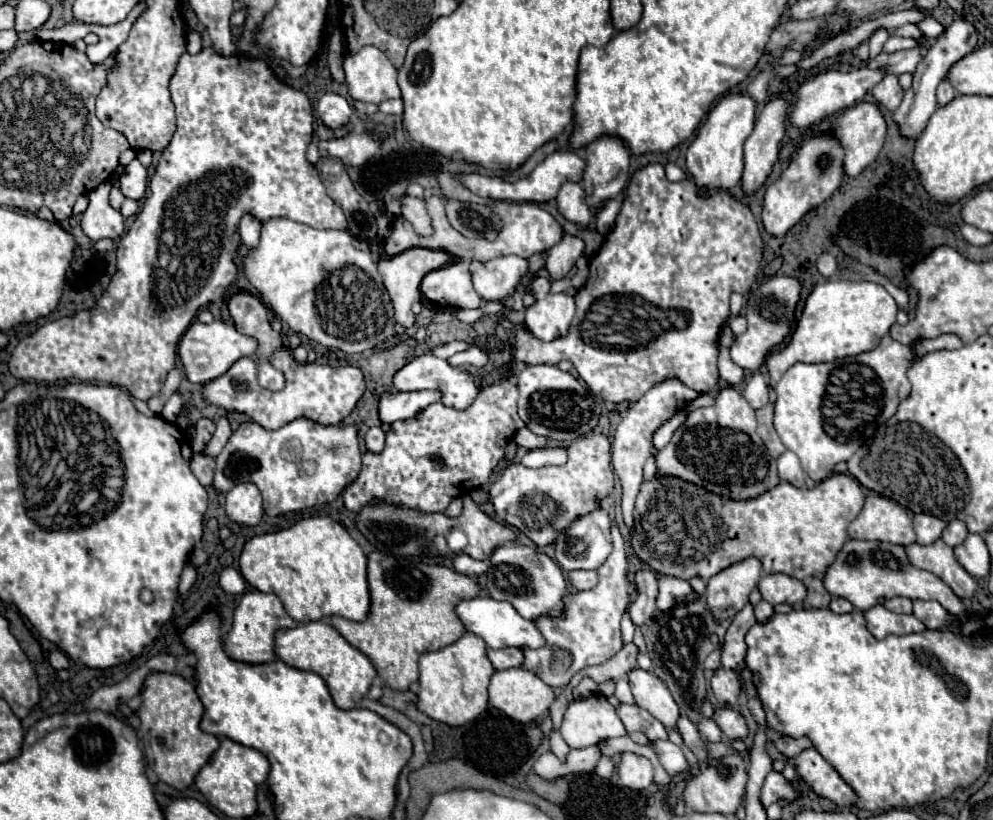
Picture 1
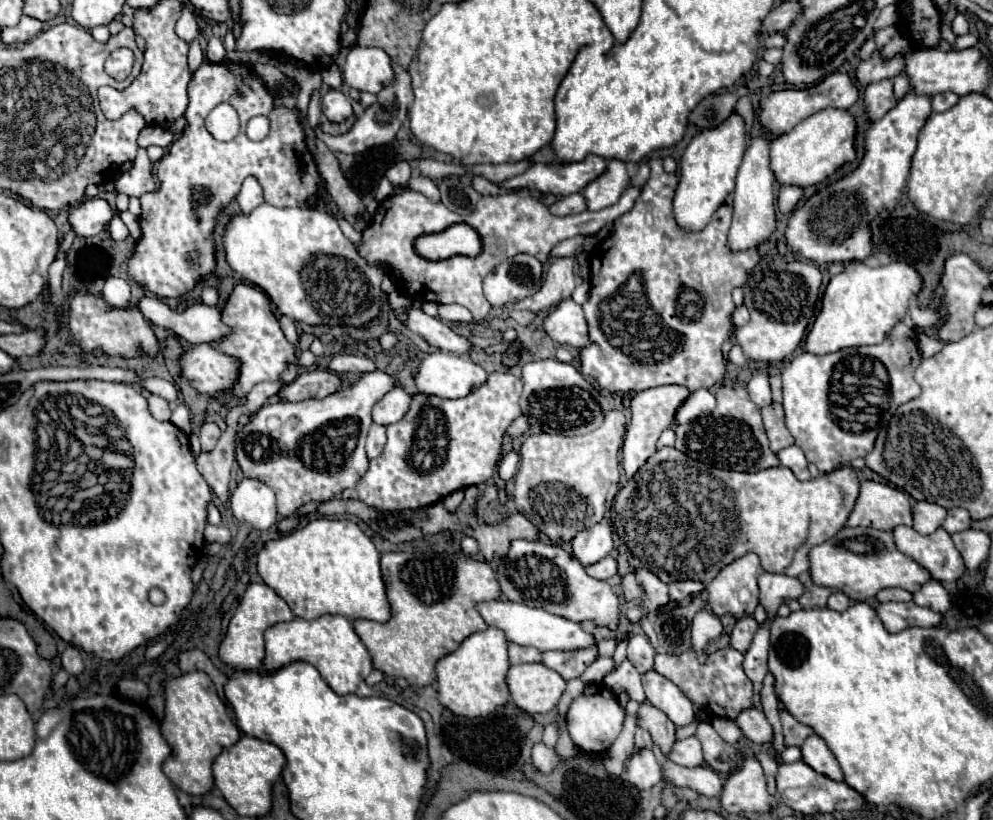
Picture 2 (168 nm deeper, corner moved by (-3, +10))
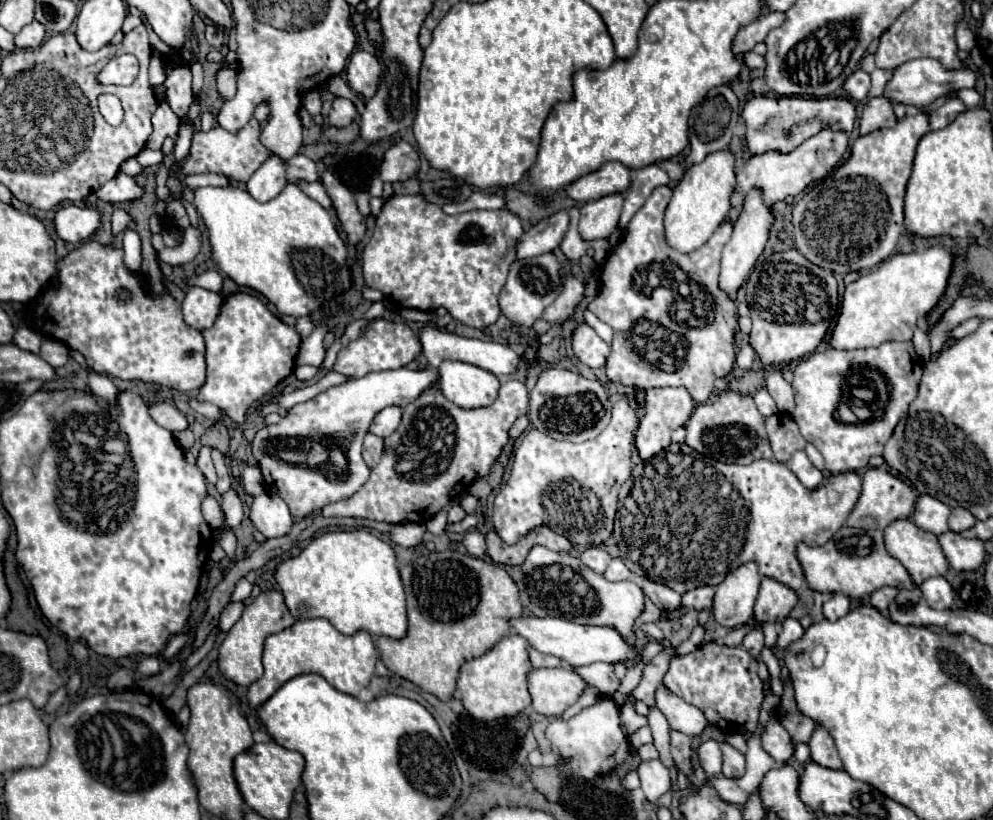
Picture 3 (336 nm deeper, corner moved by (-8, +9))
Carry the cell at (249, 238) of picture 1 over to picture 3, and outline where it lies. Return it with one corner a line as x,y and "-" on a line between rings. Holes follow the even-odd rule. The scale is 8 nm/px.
271,154
259,168
257,172
249,178
247,190
257,202
267,202
275,198
287,184
285,178
285,160

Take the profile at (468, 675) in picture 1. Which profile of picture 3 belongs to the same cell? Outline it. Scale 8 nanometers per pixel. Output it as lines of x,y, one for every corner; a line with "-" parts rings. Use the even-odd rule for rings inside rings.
511,634
495,644
493,650
465,662
457,682
463,706
475,720
497,720
505,716
515,716
531,706
531,696
527,690
527,674
533,670
529,662
529,642
519,634

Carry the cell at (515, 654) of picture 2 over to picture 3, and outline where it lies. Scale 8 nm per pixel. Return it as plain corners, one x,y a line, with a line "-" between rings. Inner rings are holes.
529,648
529,656
531,656
533,668
555,668
555,666
561,666
561,660
559,660
559,658
541,654
541,652
537,652
535,648

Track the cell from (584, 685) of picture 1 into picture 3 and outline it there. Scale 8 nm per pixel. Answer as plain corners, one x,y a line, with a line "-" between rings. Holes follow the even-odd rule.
535,546
525,564
521,566
505,566
509,576
515,580
521,592
521,602
531,614
555,616
565,618
575,624
591,624
591,626
609,626
619,630
623,636
633,632
633,624
643,612
643,590
639,584
625,580
625,582
609,582
605,576
589,570
579,558
553,552
543,546

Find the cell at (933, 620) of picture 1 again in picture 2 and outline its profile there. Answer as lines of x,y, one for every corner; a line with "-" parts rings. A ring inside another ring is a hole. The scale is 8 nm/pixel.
932,579
932,581
924,583
920,591
914,593
914,603
922,605
922,607
928,607
928,609
944,615
950,609
950,595
942,587
940,581

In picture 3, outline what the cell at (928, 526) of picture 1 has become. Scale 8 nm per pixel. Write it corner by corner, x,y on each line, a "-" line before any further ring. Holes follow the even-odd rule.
921,494
913,512
913,522
933,534
943,534
949,530
947,526
947,518
949,518
949,506
935,500
933,496

